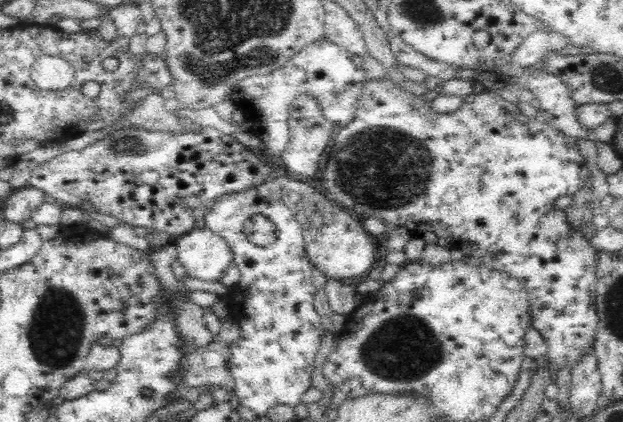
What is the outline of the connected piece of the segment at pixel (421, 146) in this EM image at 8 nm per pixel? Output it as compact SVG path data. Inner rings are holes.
M387 76L365 81L363 92L358 98L357 106L355 107L356 111L354 112L353 121L345 127L337 128L328 147L328 152L316 183L321 186L321 182L323 182L327 192L333 194L335 202L341 204L343 209L351 216L359 219L374 216L385 224L391 223L395 224L395 226L407 227L413 237L421 237L423 232L427 232L429 229L434 230L441 242L446 242L448 238L453 238L453 234L455 234L455 242L461 242L461 240L463 242L479 242L479 244L483 242L489 248L489 252L499 258L499 262L487 261L483 262L483 266L506 272L514 279L519 279L519 282L523 284L528 292L530 313L533 321L531 327L537 330L541 337L547 341L548 350L545 356L549 360L549 365L551 365L553 370L563 369L564 367L573 369L582 353L594 343L597 335L597 326L600 322L596 311L598 250L594 249L589 242L589 235L584 235L580 229L573 230L571 228L571 223L566 217L566 211L555 209L555 200L560 196L574 196L577 190L587 188L590 190L592 181L590 180L589 167L592 165L587 163L586 158L579 152L575 139L558 132L543 119L538 120L523 115L518 103L513 102L512 98L501 90L485 88L481 93L471 93L469 96L464 96L461 108L452 113L437 113L431 109L429 104L431 104L430 95L411 86L402 88L402 85L399 86L393 83Z

